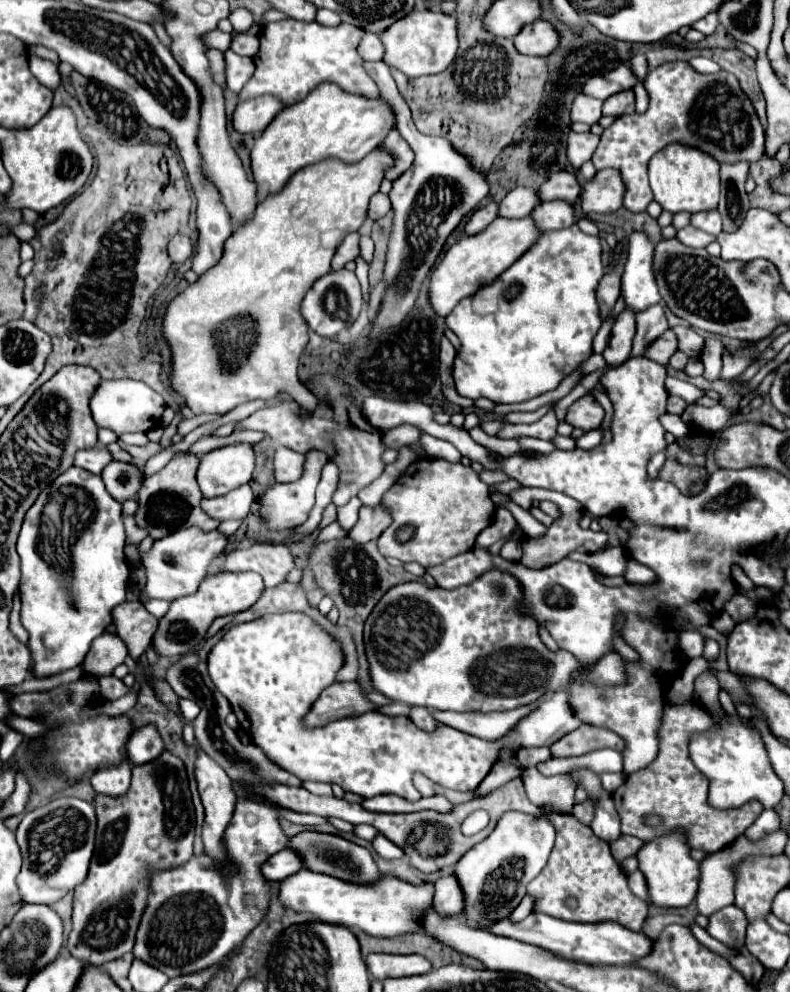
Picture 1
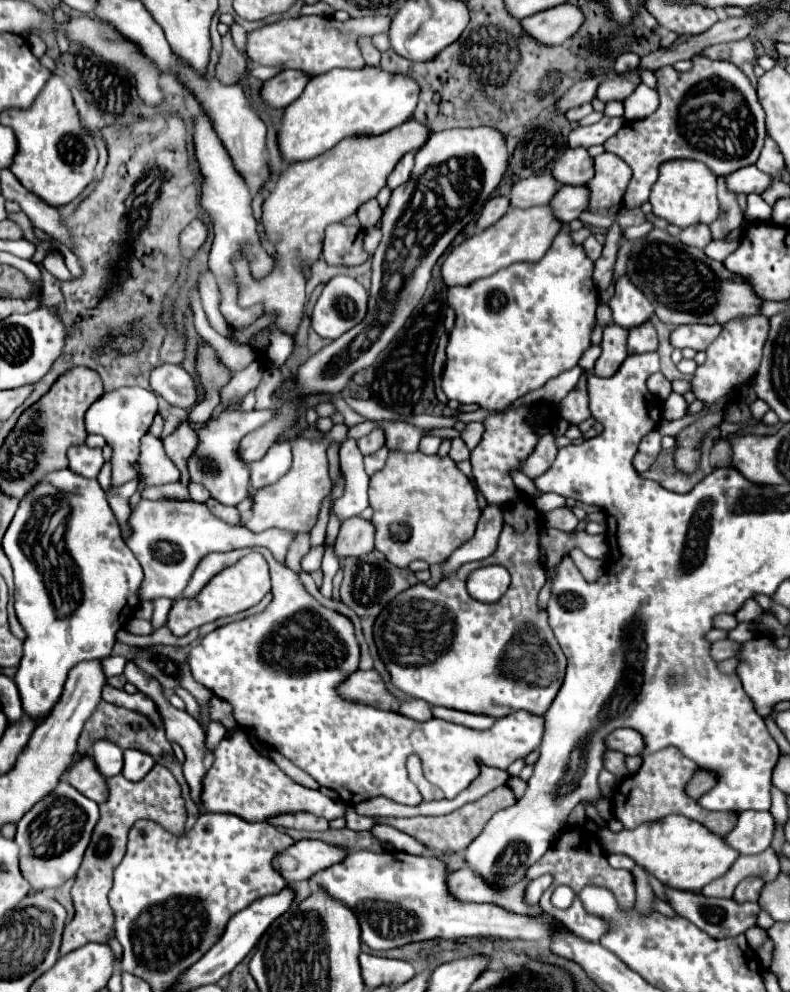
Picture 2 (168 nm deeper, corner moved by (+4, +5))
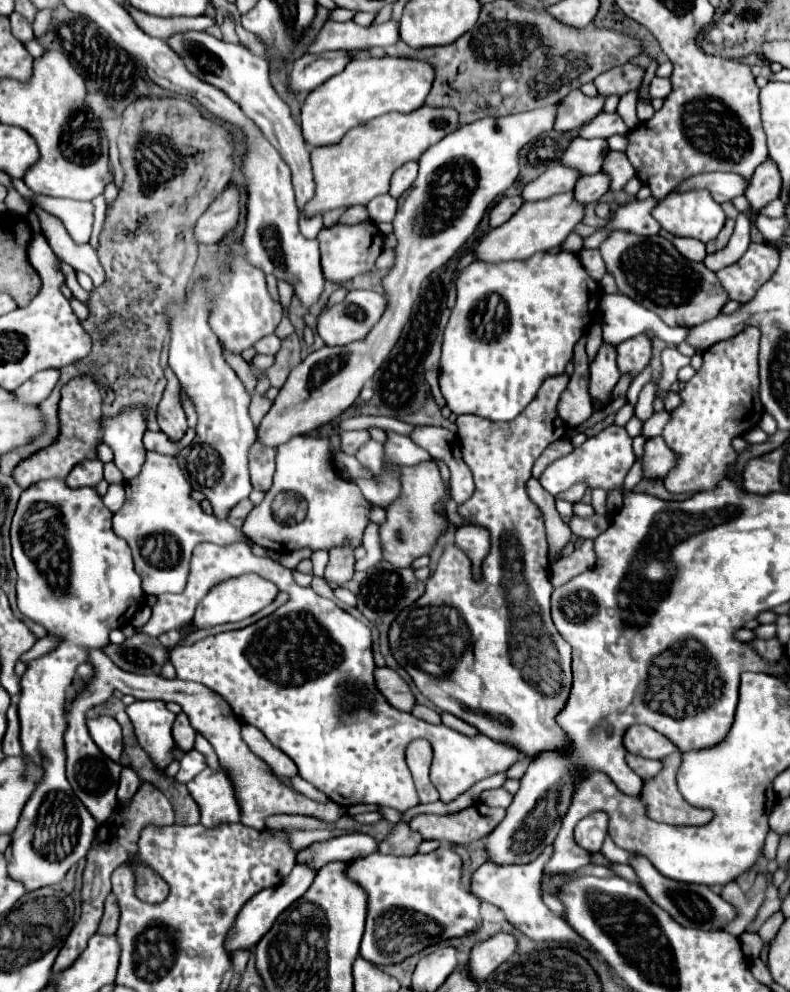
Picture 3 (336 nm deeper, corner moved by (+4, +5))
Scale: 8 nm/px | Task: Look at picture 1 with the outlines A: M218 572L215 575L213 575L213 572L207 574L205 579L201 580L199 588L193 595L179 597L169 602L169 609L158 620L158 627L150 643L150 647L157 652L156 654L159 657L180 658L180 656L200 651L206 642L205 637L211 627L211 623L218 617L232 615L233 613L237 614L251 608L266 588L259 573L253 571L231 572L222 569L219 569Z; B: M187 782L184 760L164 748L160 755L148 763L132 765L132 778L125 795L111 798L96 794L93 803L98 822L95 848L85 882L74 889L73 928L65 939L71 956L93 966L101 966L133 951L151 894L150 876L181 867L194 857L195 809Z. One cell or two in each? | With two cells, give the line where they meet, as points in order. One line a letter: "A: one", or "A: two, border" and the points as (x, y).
A: one
B: one

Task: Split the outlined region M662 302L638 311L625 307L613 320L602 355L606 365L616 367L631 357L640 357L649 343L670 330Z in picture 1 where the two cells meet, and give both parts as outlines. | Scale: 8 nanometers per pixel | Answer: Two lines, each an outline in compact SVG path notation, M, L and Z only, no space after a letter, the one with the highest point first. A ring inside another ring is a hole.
M662 302L638 311L636 314L636 335L632 341L631 357L640 357L649 343L670 330L665 316L666 306Z
M626 306L615 316L610 337L602 351L606 365L616 367L630 358L634 335L636 335L636 313Z

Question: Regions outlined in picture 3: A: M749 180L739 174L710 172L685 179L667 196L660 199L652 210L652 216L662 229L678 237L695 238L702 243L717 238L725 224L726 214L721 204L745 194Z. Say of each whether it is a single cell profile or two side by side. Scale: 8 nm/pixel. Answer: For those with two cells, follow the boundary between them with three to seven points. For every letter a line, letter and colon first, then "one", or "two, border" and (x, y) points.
A: two, border (677, 188), (681, 190), (705, 188), (720, 205)

